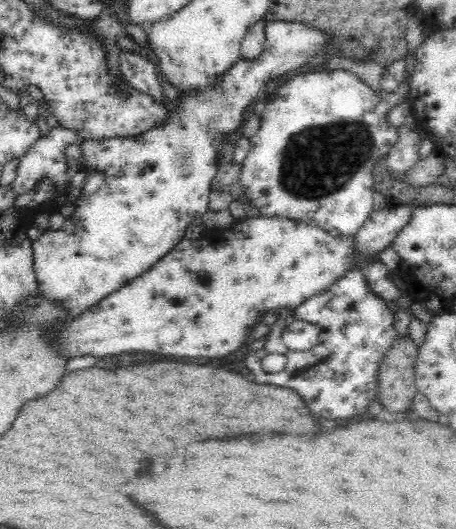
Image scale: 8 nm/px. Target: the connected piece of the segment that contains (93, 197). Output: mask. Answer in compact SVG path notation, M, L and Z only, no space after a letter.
M271 21L263 22L265 29L265 43L264 50L260 53L259 58L253 59L253 61L243 60L236 67L225 73L223 83L213 87L213 89L207 89L207 91L193 91L191 95L187 97L181 97L179 99L179 105L174 107L173 105L168 108L167 123L163 127L157 127L153 131L147 131L145 134L137 137L129 138L115 138L101 141L85 141L80 147L83 151L83 157L85 158L84 171L86 174L86 180L82 187L81 197L79 197L73 204L75 207L73 215L69 218L68 222L62 227L61 231L53 231L47 229L42 233L32 235L32 256L34 263L35 279L37 280L37 293L41 298L45 297L47 301L55 301L57 305L61 305L59 308L65 308L70 315L82 314L90 307L96 306L102 299L105 299L109 294L121 289L125 284L132 282L133 279L144 274L145 271L149 271L153 265L155 265L164 255L167 255L176 245L184 238L185 230L191 225L191 221L195 219L195 215L204 214L207 211L209 204L209 197L211 190L209 190L209 183L217 171L217 154L220 152L223 140L227 139L229 133L233 133L237 127L241 127L243 123L243 111L247 105L261 95L261 91L264 89L266 83L272 79L277 79L281 74L290 72L301 68L307 64L317 53L321 52L323 47L331 47L329 42L329 35L321 30L317 30L302 24L299 22L287 22L287 21Z

